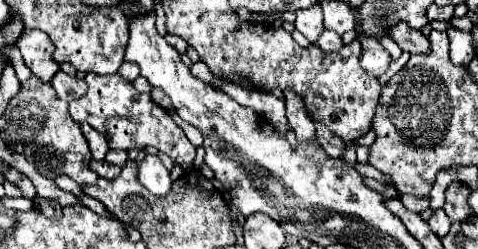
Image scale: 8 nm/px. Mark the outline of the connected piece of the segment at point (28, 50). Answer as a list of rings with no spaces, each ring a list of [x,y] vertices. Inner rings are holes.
[[[38,29],[24,31],[16,45],[24,57],[24,63],[42,81],[50,81],[60,69],[60,65],[52,59],[54,45],[46,33],[40,33]]]

